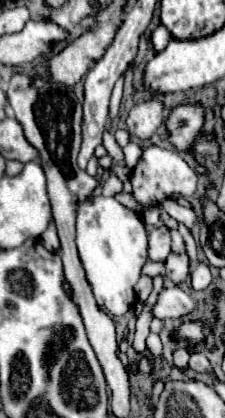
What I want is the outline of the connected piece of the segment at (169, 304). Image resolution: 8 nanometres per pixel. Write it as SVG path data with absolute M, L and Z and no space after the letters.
M178 285L164 287L158 295L158 301L152 307L152 315L158 319L168 319L168 317L182 317L194 309L192 297L182 291Z

